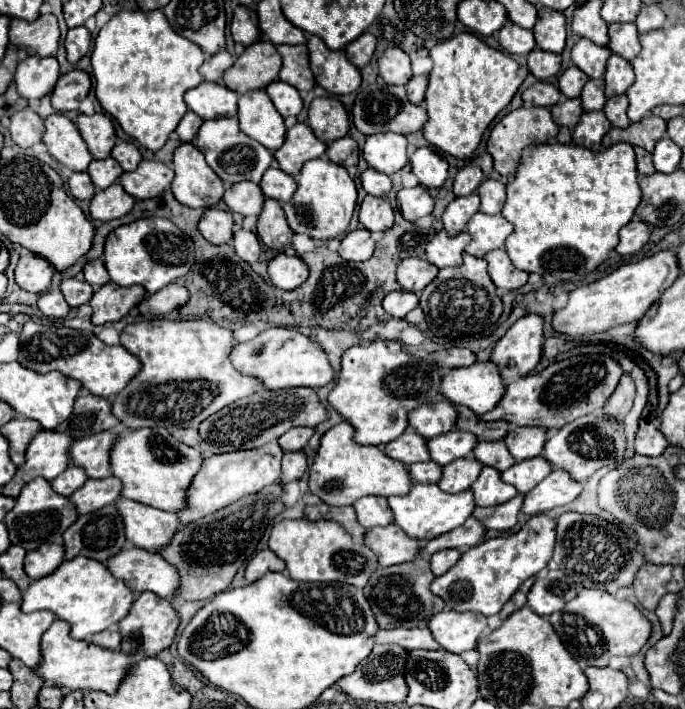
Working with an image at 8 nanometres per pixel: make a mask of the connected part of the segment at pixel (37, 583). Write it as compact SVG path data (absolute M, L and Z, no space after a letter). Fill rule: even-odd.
M81 556L65 560L61 568L57 568L55 572L39 580L33 580L33 584L21 594L21 610L23 612L49 610L71 626L69 630L71 638L89 640L93 634L103 632L105 628L123 620L133 600L135 600L133 592L129 592L125 584L121 584L121 580L115 580L115 576L111 576L105 564Z

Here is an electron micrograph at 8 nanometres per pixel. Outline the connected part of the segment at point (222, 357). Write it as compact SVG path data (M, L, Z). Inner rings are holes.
M143 320L125 326L121 346L139 358L141 370L111 398L113 416L127 428L155 428L161 424L169 432L177 428L199 428L199 424L219 412L225 404L251 396L257 380L241 376L229 364L233 332L207 320Z

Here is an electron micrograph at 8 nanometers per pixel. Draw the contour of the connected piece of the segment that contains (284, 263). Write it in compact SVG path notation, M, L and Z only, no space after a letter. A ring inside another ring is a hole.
M281 252L269 262L269 276L277 288L295 290L297 284L303 284L307 280L309 268L299 256Z

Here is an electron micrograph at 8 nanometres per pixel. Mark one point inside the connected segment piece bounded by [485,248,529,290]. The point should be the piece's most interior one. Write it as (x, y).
(506, 277)

